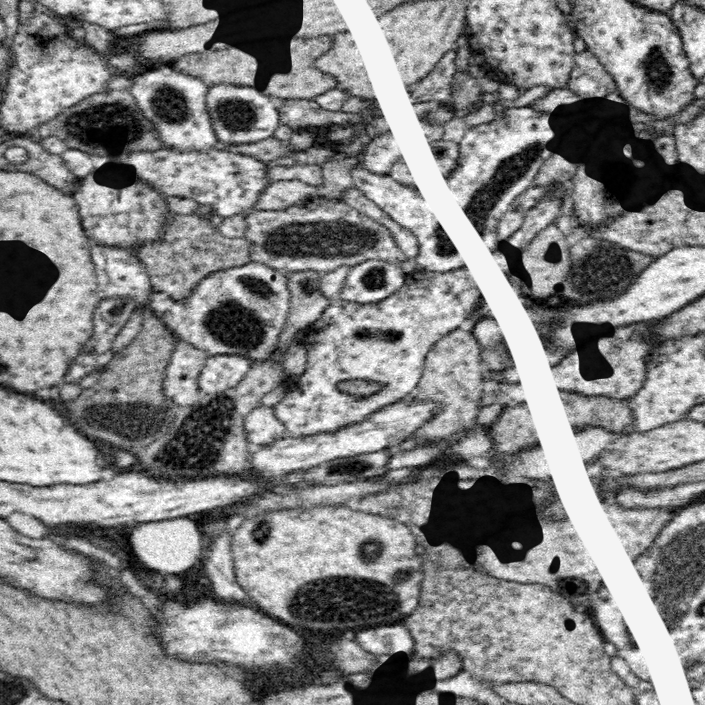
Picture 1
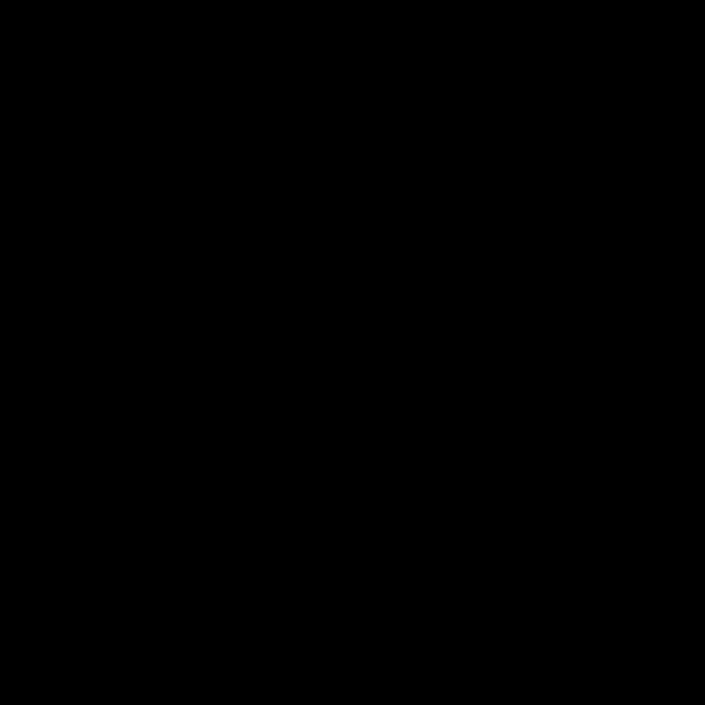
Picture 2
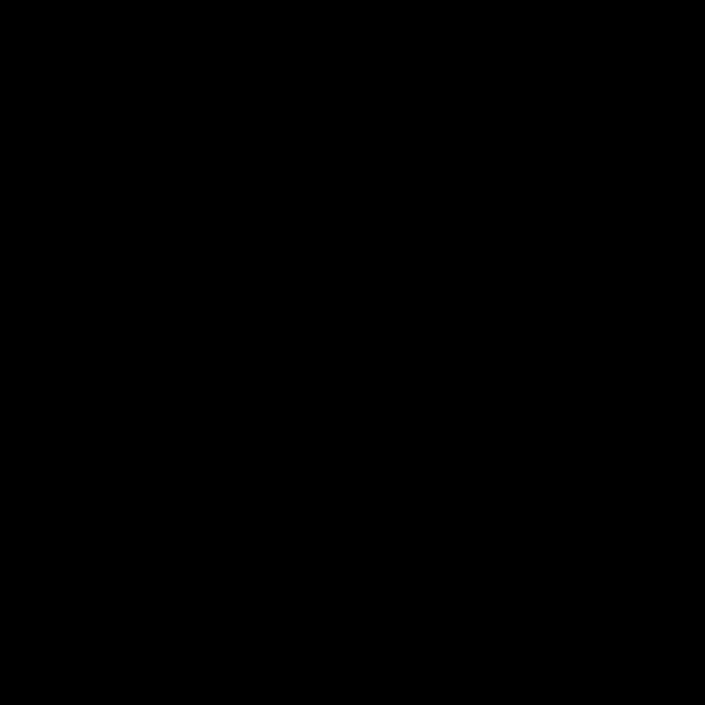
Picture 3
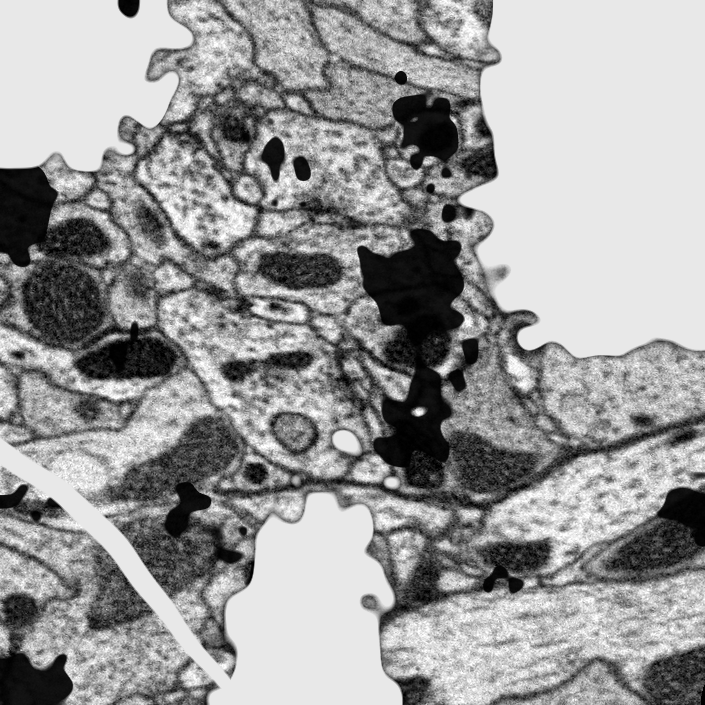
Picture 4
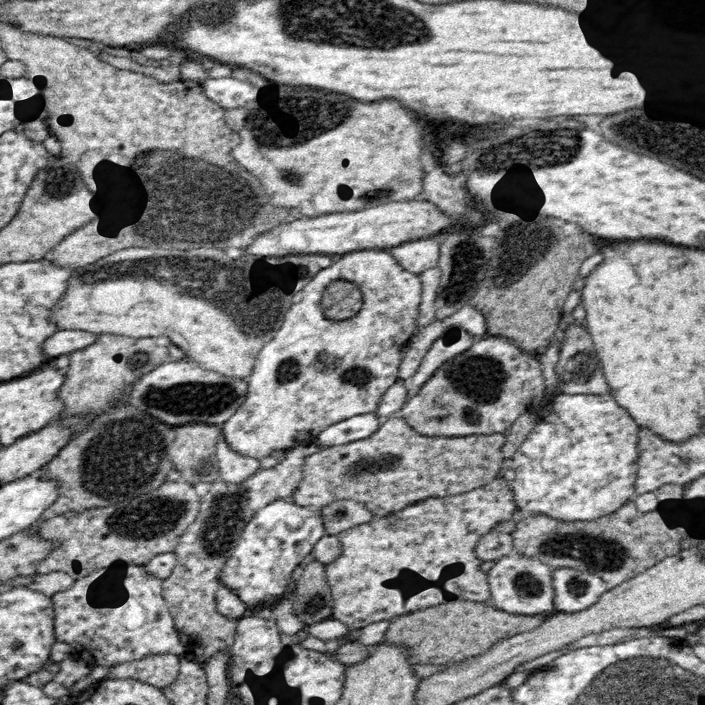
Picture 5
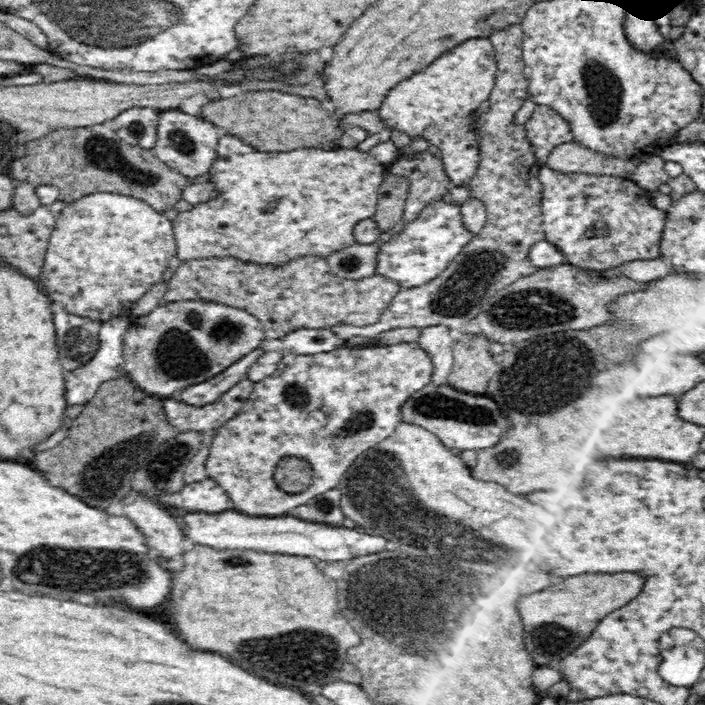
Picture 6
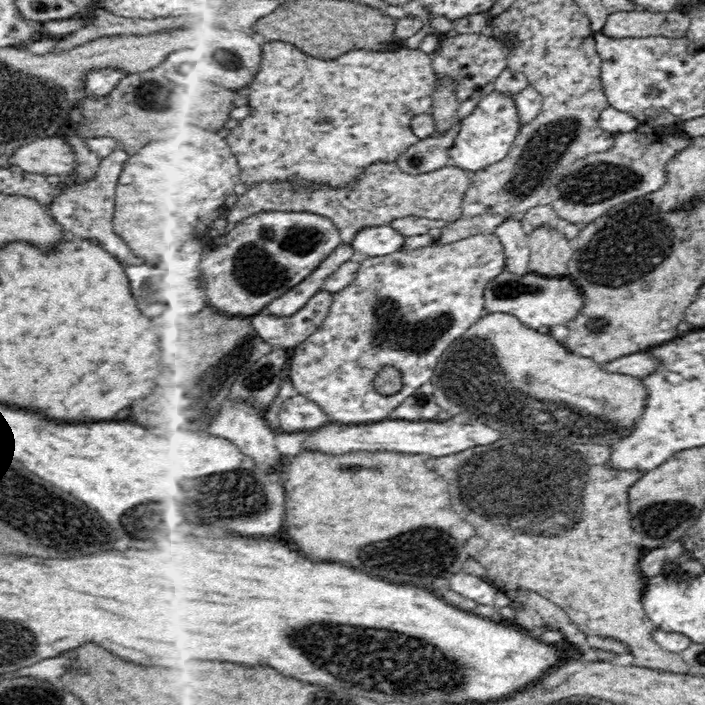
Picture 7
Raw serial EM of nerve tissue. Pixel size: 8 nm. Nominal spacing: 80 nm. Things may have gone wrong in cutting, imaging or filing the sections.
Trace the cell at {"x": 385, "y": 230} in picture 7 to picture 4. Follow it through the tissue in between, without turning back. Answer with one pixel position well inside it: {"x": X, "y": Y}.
{"x": 280, "y": 311}

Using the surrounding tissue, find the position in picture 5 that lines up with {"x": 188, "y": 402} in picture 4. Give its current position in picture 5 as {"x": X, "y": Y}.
{"x": 239, "y": 350}

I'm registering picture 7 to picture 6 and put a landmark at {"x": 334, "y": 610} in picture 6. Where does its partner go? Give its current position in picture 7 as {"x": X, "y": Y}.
{"x": 446, "y": 505}

